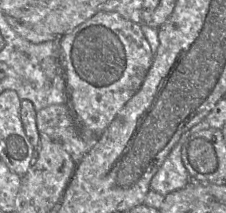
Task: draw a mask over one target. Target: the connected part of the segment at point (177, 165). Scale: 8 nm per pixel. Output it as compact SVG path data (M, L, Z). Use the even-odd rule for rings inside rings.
M204 119L181 136L180 140L173 147L158 172L151 179L150 190L165 197L167 194L182 189L190 181L193 181L183 164L181 149L191 135L207 128L210 127L208 126L206 119Z

